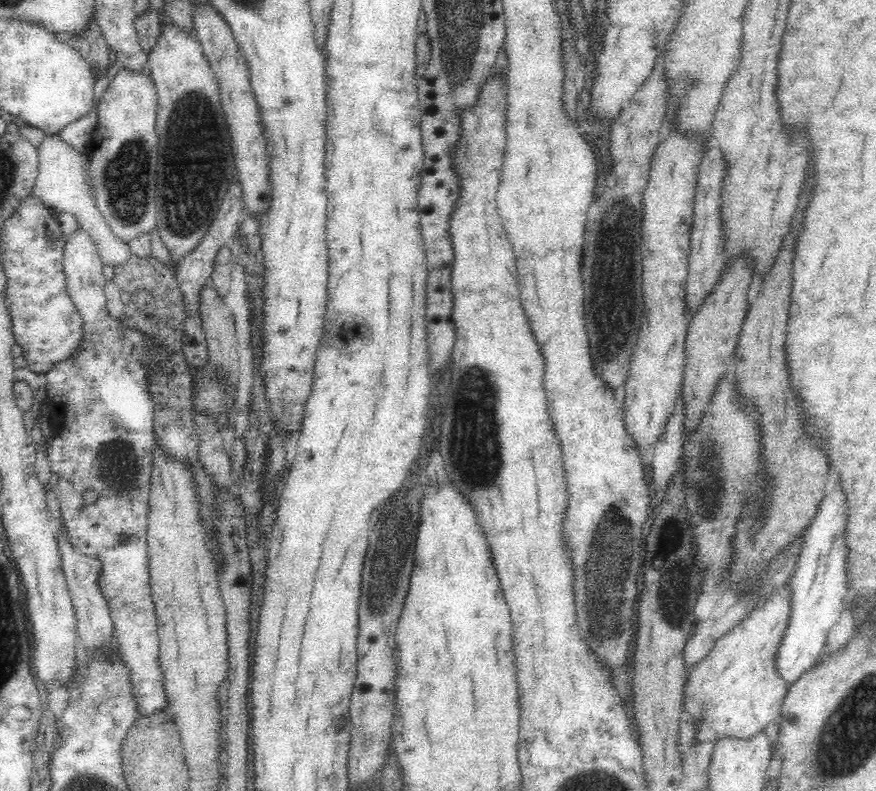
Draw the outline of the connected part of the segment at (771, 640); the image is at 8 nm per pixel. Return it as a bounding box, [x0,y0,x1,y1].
[683,586,792,741]

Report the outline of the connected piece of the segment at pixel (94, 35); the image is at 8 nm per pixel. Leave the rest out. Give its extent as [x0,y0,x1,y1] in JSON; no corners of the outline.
[60,21,114,78]

